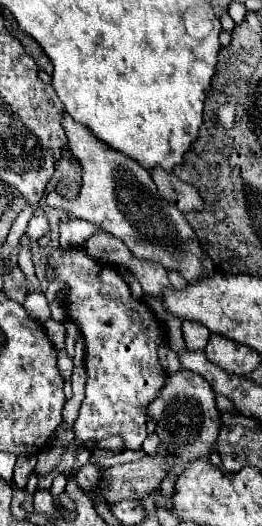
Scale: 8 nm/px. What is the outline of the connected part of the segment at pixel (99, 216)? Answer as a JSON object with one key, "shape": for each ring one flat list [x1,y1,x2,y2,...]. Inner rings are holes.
{"shape":[[63,112,63,130,69,140,69,150,81,164,83,184,79,196,73,200,63,198,57,192,47,195,47,206,71,212,75,218,97,224,101,230,121,238,135,258,153,260,163,264,167,270,175,268,187,282,197,282,201,276,213,274,213,262,199,246,199,240,183,214,163,200,151,180,151,174,141,168,135,160,129,160,123,152,113,152,107,144,97,142,93,132,85,124,77,124,69,114]]}

